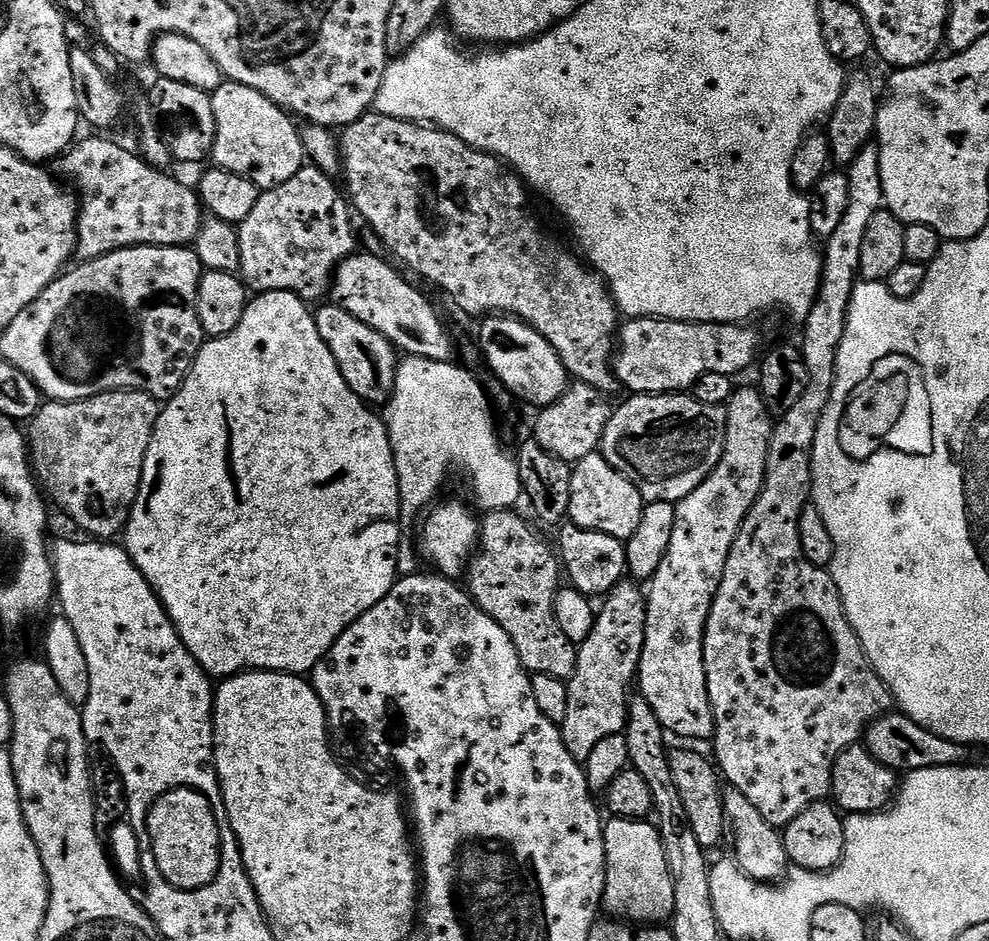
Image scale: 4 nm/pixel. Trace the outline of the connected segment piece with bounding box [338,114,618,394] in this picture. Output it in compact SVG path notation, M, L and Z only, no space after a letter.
M369 114L358 118L353 124L339 133L340 158L342 161L342 180L348 183L346 196L351 207L376 231L376 236L389 248L396 252L396 256L409 268L409 273L417 272L424 280L429 280L436 288L441 288L462 311L468 316L487 317L489 314L507 314L516 317L517 320L525 320L558 354L562 366L568 371L573 381L581 384L589 384L594 390L605 394L612 394L618 388L618 381L614 371L614 341L618 336L618 323L616 315L618 309L613 300L608 283L604 281L599 272L593 270L579 255L571 256L560 244L555 244L546 233L540 229L538 221L532 217L528 209L529 189L523 180L516 175L515 171L509 170L503 160L492 156L489 152L480 152L472 148L462 138L444 131L443 128L429 126L410 120L399 120L379 114Z

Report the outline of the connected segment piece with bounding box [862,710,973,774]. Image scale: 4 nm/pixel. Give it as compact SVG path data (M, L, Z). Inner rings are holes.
M899 710L889 711L869 724L862 737L862 743L871 756L882 762L882 766L897 774L907 774L927 768L945 768L951 764L968 766L973 763L973 749L969 745L955 744L946 738L938 738Z

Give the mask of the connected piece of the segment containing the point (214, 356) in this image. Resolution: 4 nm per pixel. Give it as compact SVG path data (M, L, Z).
M261 292L255 298L249 299L246 310L242 314L242 322L230 330L230 334L217 336L209 339L196 356L196 361L192 363L192 368L188 371L188 376L184 380L179 392L161 407L160 416L156 420L156 425L152 430L152 437L146 446L146 458L142 466L142 478L140 479L140 489L136 495L136 500L132 503L132 510L128 514L128 527L122 533L123 547L127 548L128 556L136 563L138 569L146 578L146 582L156 592L156 596L164 608L168 611L168 616L172 619L172 625L176 627L176 633L182 638L186 650L200 663L200 669L207 672L212 678L227 678L236 676L239 672L286 672L289 674L311 673L313 666L327 654L334 646L337 638L366 610L373 608L386 594L395 586L398 579L396 570L396 555L400 552L402 537L400 537L400 524L402 513L400 510L400 491L398 490L398 470L394 466L394 454L390 446L388 437L388 426L379 415L375 416L373 409L358 399L348 386L346 378L342 378L342 370L338 370L338 362L334 362L334 354L322 342L322 334L318 334L316 317L313 309L299 296L292 292Z

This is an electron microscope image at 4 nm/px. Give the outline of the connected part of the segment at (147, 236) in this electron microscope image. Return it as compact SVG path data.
M92 135L96 136L90 137L89 140L77 139L62 156L65 174L76 180L77 186L80 187L80 223L75 255L85 261L116 252L119 248L136 248L139 244L153 244L159 248L191 245L200 233L202 223L202 205L197 189L187 188L182 181L167 176L170 175L167 171L152 168L135 151L132 153L130 149L123 148L112 140L103 140L100 137L103 135Z

